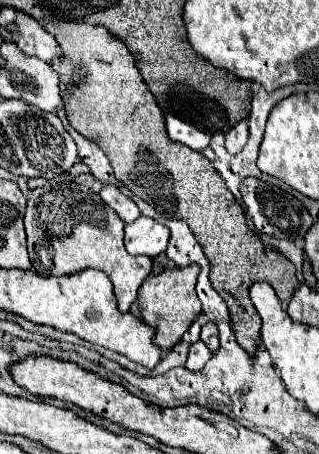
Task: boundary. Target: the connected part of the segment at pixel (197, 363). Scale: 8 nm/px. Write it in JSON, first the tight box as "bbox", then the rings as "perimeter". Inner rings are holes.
{"bbox":[187,341,213,371],"perimeter":[[[197,341],[189,347],[189,357],[187,357],[187,369],[191,371],[201,371],[205,367],[205,363],[213,357],[211,349],[203,343],[203,341]]]}

